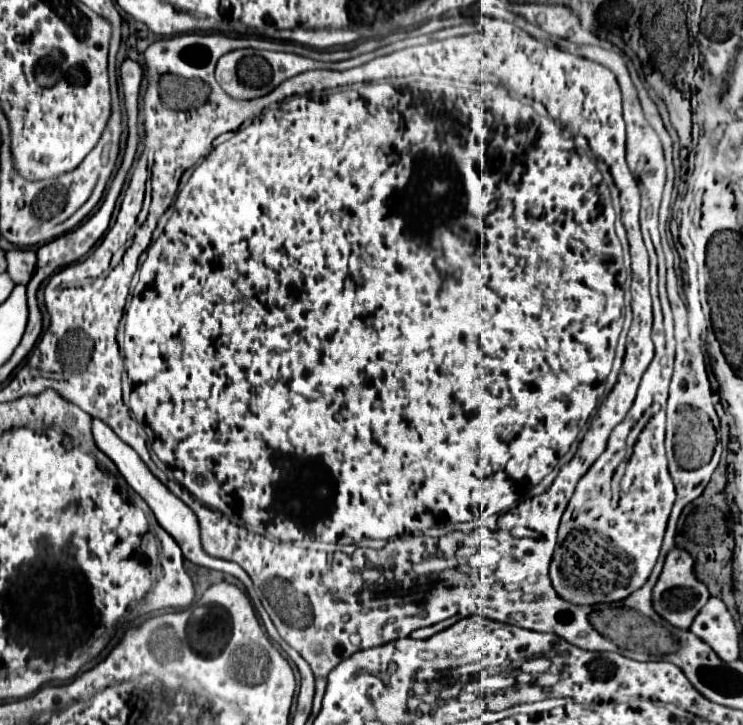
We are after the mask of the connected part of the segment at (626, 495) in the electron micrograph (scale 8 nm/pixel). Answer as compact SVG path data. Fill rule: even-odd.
M631 409L623 423L619 423L607 441L603 455L589 467L587 475L579 479L575 487L575 495L565 511L571 511L571 521L567 527L559 527L557 547L551 561L551 581L555 591L575 605L599 605L599 603L615 603L625 599L631 591L637 591L647 577L659 557L663 533L667 527L667 519L675 501L675 487L667 471L667 459L663 449L663 433L665 433L665 411L661 409L649 419L641 437L633 445L633 455L627 463L627 473L621 481L621 499L617 507L611 505L611 477L615 473L617 463L625 453L625 441L629 431L639 421L641 411ZM575 529L593 529L601 535L601 549L595 551L595 563L577 563L581 555L561 555L561 541Z

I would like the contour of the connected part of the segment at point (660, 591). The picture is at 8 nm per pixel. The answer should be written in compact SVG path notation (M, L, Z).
M671 549L665 557L663 571L653 587L653 611L669 625L673 625L677 629L689 629L693 617L699 613L699 609L705 605L705 601L709 597L711 595L709 595L707 587L701 581L697 581L693 575L691 555L683 549Z

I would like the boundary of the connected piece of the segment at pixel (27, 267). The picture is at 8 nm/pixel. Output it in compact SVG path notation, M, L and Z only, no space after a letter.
M9 251L7 253L7 275L11 275L13 283L21 283L27 285L33 271L35 271L35 251Z

